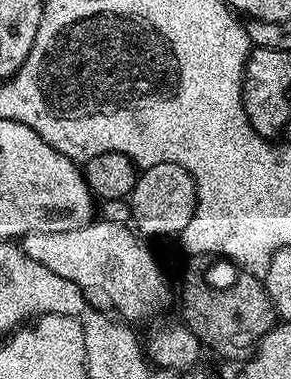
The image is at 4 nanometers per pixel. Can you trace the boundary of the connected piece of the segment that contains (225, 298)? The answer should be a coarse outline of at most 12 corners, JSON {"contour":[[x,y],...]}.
{"contour":[[193,258],[180,319],[206,349],[244,361],[275,327],[258,277],[230,288]]}

